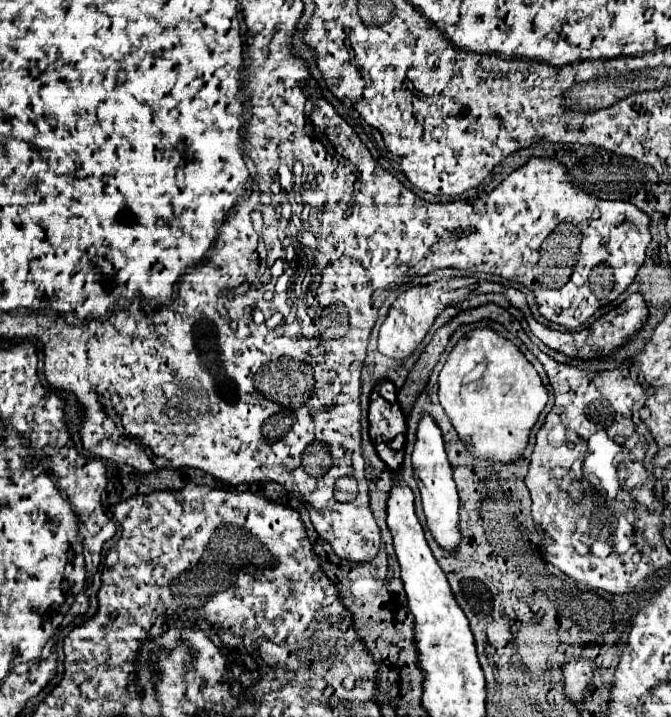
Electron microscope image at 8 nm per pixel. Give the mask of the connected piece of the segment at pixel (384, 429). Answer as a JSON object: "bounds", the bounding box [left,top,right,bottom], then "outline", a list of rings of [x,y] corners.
{"bounds":[369,381,405,473],"outline":[[[385,381],[375,387],[371,393],[371,407],[369,407],[369,437],[379,453],[379,457],[385,461],[393,473],[399,473],[403,461],[399,451],[395,451],[389,443],[397,439],[397,435],[405,435],[405,417],[401,413],[401,407],[397,403],[395,387]]]}

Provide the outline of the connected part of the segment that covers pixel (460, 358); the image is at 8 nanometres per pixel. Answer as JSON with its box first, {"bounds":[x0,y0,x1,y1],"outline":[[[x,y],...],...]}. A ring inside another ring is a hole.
{"bounds":[439,329,547,463],"outline":[[[475,329],[465,335],[439,373],[439,403],[451,419],[459,439],[479,459],[513,463],[529,443],[529,433],[547,405],[547,389],[525,355],[493,329]],[[485,361],[481,379],[463,383],[461,379]]]}

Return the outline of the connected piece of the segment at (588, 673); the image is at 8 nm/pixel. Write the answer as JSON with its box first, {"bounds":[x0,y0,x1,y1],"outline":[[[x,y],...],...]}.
{"bounds":[563,659,593,701],"outline":[[[573,659],[571,663],[563,665],[563,677],[565,677],[565,693],[577,701],[583,697],[591,685],[593,677],[593,661],[591,659]]]}

